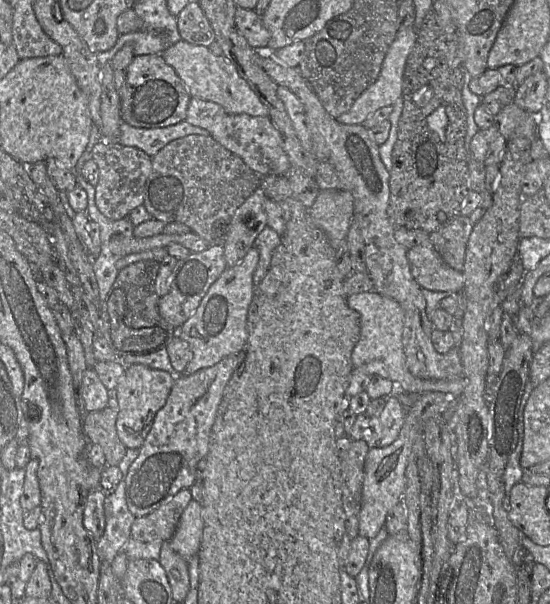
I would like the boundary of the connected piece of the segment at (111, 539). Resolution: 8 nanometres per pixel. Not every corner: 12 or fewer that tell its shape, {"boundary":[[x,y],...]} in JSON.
{"boundary":[[121,480],[104,500],[101,563],[112,563],[131,538],[135,516]]}

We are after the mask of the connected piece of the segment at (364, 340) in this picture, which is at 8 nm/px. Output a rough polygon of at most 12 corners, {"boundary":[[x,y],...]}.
{"boundary":[[369,291],[347,296],[360,315],[352,362],[397,391],[459,397],[466,377],[411,374],[403,348],[404,311]]}

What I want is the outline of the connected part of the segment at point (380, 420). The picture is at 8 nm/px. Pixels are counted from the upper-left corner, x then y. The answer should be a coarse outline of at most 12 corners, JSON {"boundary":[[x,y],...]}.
{"boundary":[[397,392],[386,398],[362,439],[370,448],[393,443],[405,422]]}

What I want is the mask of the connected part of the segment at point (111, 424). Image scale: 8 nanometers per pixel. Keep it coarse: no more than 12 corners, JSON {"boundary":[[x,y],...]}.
{"boundary":[[118,409],[83,416],[90,444],[102,447],[107,466],[127,451],[117,434]]}

